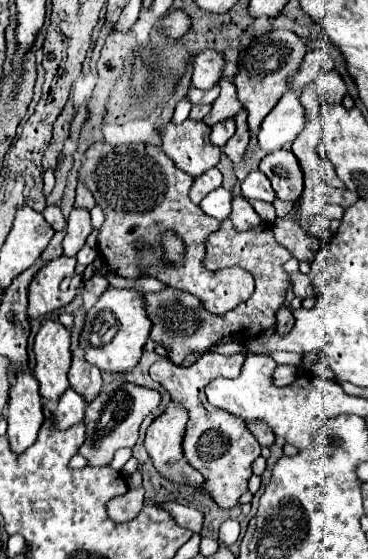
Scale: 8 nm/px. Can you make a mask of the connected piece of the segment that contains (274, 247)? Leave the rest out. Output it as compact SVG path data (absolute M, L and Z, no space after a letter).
M223 220L219 230L213 232L213 236L205 242L205 268L207 270L221 270L229 266L241 266L243 270L249 270L255 278L255 292L253 296L233 308L231 312L225 312L223 316L211 314L197 296L189 296L189 292L177 290L177 288L163 288L161 292L149 292L145 294L145 310L153 324L151 328L151 340L155 344L161 344L169 352L169 360L177 366L183 364L183 360L189 354L205 354L213 346L231 342L235 338L245 338L247 334L263 334L277 322L277 312L285 304L285 294L289 288L289 274L283 270L283 262L287 262L291 254L275 240L271 224L263 222L251 230L237 230L231 220Z

